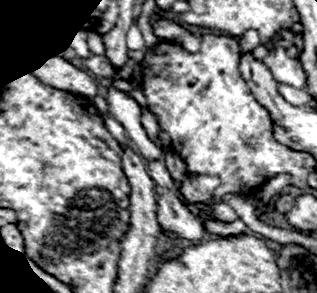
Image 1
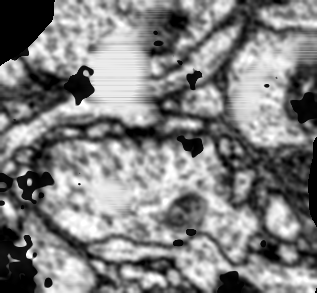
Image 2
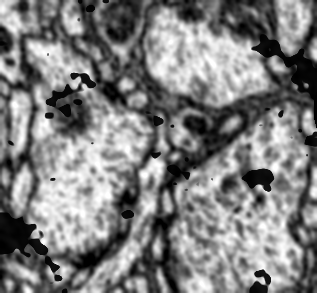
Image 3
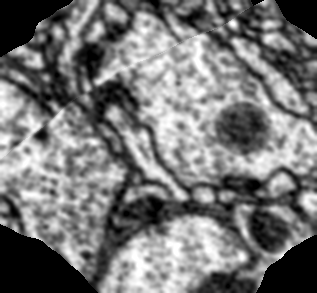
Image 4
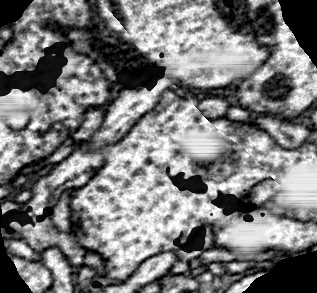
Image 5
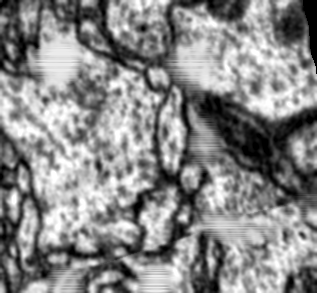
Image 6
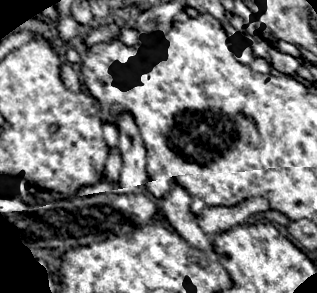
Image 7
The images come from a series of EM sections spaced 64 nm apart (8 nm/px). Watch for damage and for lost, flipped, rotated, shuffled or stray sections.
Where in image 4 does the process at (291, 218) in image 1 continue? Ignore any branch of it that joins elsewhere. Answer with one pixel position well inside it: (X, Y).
(315, 207)

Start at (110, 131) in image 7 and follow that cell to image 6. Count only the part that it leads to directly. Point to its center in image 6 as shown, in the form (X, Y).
(184, 216)

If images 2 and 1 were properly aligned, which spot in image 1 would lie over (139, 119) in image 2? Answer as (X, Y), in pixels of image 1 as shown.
(159, 156)

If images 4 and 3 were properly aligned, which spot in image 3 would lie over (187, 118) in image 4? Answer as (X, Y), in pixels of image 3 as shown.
(98, 156)

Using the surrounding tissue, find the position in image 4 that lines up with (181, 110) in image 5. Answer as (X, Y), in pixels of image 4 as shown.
(202, 171)

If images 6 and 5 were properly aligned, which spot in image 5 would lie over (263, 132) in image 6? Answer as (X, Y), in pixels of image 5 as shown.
(90, 28)

